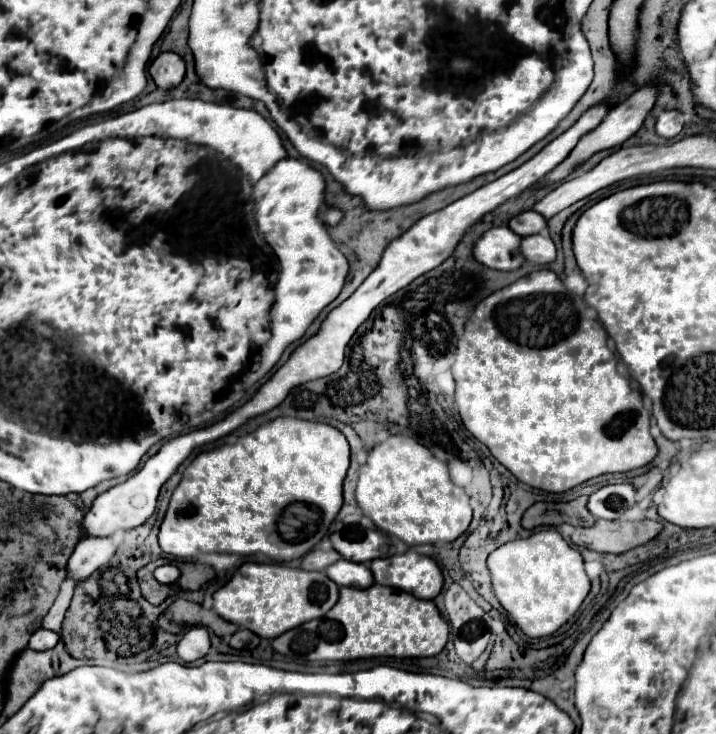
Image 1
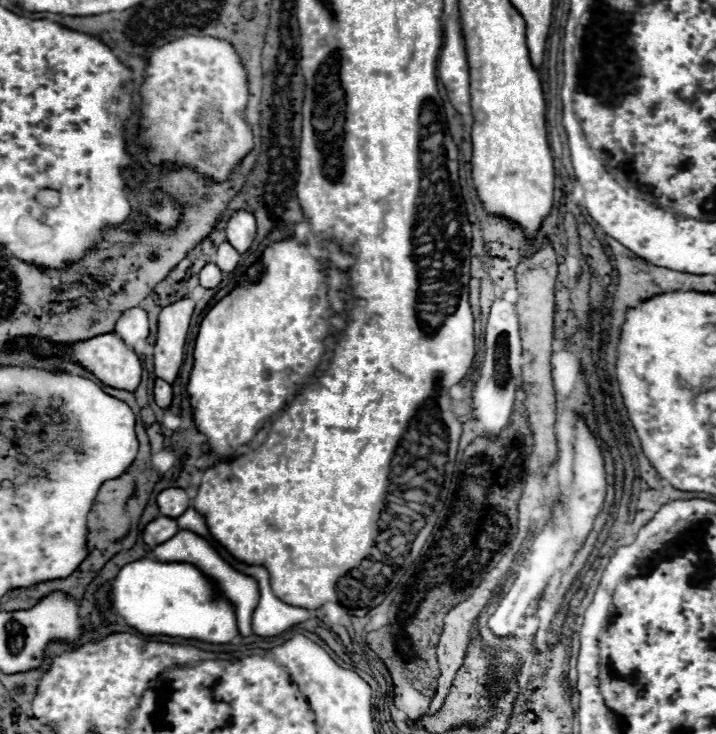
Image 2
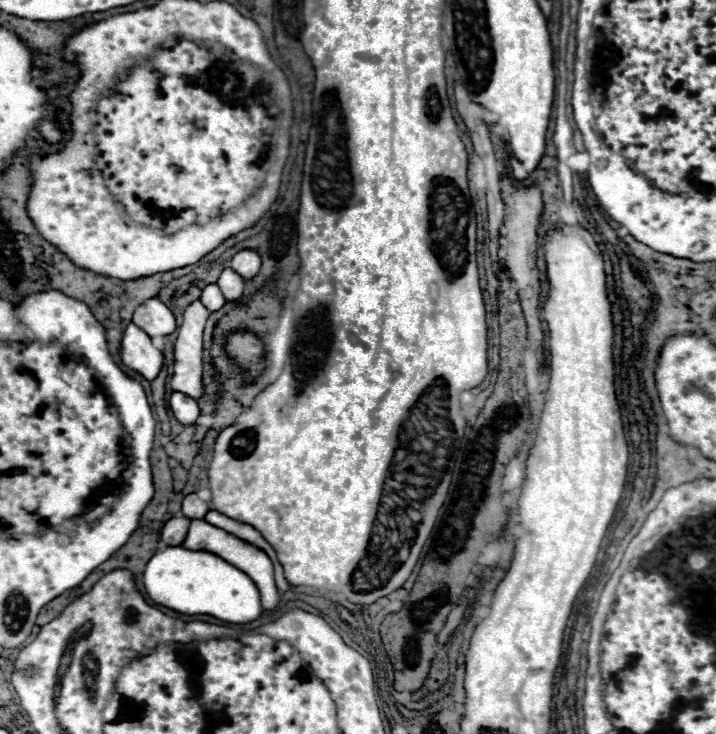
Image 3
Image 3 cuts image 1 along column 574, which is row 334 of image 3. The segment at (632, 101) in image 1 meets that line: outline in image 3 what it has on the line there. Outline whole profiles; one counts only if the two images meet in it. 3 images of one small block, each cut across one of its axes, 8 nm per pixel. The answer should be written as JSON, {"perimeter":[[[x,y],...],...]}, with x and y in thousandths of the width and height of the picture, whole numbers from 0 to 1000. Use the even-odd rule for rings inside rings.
{"perimeter":[[[212,406],[196,414],[184,431],[184,441],[190,441],[196,450],[201,450],[209,460],[212,458],[235,458],[246,450],[243,428],[235,422],[232,414]]]}

